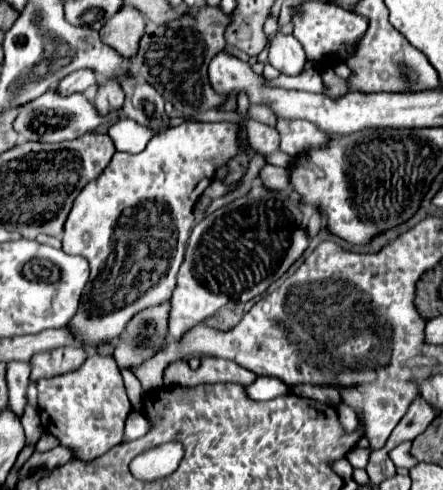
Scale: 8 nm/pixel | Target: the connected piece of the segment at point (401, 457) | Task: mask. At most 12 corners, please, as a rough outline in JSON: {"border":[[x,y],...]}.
{"border":[[412,442],[394,448],[389,456],[397,468],[411,469],[418,461]]}

